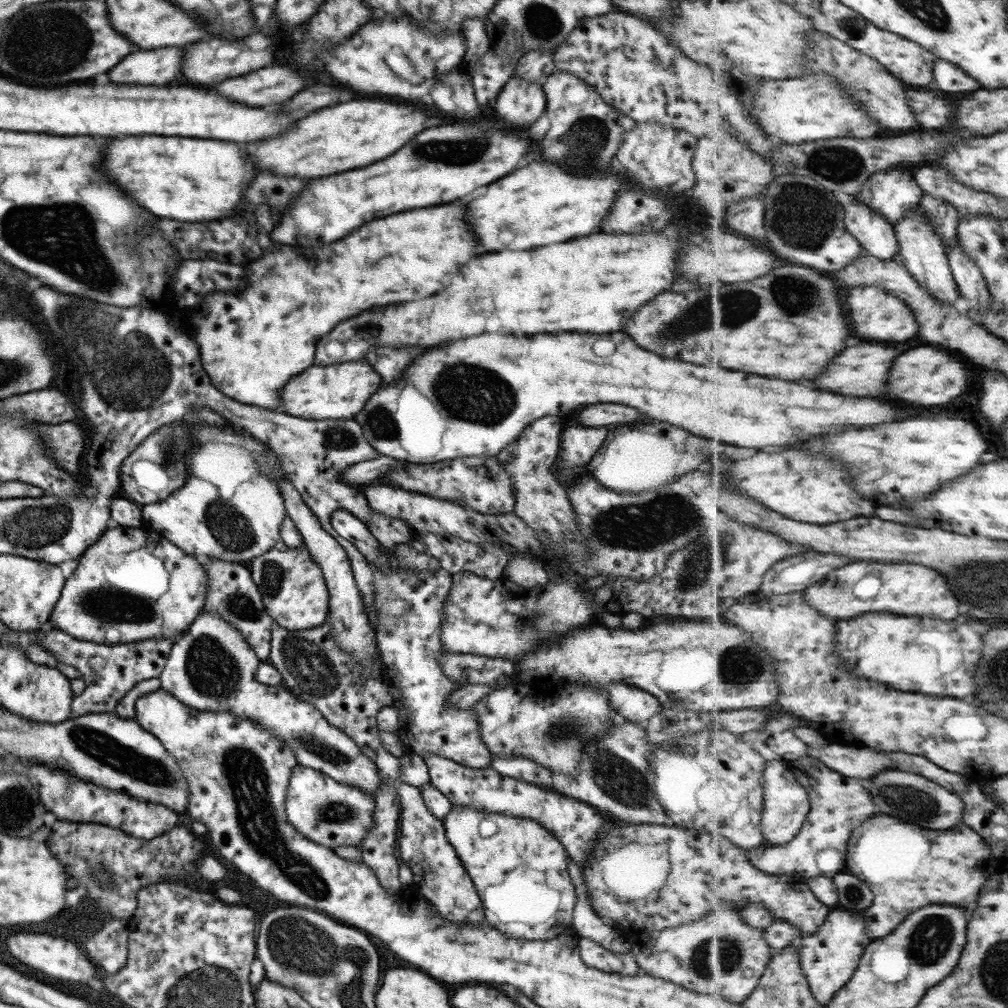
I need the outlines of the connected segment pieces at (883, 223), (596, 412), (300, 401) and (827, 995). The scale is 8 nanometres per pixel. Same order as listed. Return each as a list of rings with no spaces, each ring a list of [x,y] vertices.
[[[851,194],[846,206],[846,227],[862,244],[866,254],[892,260],[902,248],[894,225]]]
[[[591,404],[577,414],[577,422],[583,427],[607,426],[607,424],[623,424],[633,422],[637,412],[629,406],[607,406],[607,404]]]
[[[365,360],[363,362],[343,362],[337,366],[309,366],[295,378],[291,378],[281,388],[281,410],[289,416],[299,416],[305,420],[325,420],[325,418],[353,418],[369,394],[382,384],[379,374],[373,372]]]
[[[839,908],[833,909],[818,934],[803,936],[799,940],[797,944],[802,967],[816,999],[819,992],[818,1001],[821,1004],[827,1004],[854,977],[866,946],[872,942],[865,914],[842,911]]]

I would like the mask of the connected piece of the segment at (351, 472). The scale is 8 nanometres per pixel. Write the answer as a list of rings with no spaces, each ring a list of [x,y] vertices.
[[[377,455],[371,460],[363,460],[347,466],[338,474],[338,479],[341,482],[349,485],[359,485],[364,483],[372,483],[377,480],[380,474],[383,474],[389,466],[401,464],[399,460],[393,460],[390,456]]]

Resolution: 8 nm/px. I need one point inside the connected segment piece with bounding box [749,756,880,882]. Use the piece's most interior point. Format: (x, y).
(839, 804)

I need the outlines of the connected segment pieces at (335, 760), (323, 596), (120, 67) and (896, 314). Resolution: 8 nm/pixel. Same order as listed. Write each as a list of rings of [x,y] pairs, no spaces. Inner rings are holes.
[[[201,612],[168,649],[168,655],[158,679],[160,688],[185,706],[207,712],[232,712],[239,718],[250,718],[255,724],[268,730],[283,744],[286,744],[297,764],[317,770],[339,784],[355,786],[375,796],[374,792],[378,786],[383,784],[383,779],[379,777],[377,768],[369,758],[343,731],[331,726],[314,706],[295,698],[285,686],[269,688],[268,685],[260,683],[254,677],[259,663],[260,660],[243,640],[238,630],[214,612]]]
[[[278,540],[265,554],[251,558],[245,564],[259,591],[264,609],[275,624],[290,631],[307,634],[309,628],[319,626],[326,619],[329,604],[328,590],[319,566],[310,559],[303,544],[297,548],[289,548],[283,544],[283,541]]]
[[[167,48],[167,50],[151,50],[151,52],[135,52],[125,56],[117,66],[107,72],[111,82],[125,84],[165,84],[175,78],[179,70],[183,50]]]
[[[858,286],[848,292],[847,303],[851,311],[853,334],[877,342],[905,342],[919,332],[917,315],[903,299],[889,293],[880,286]]]

